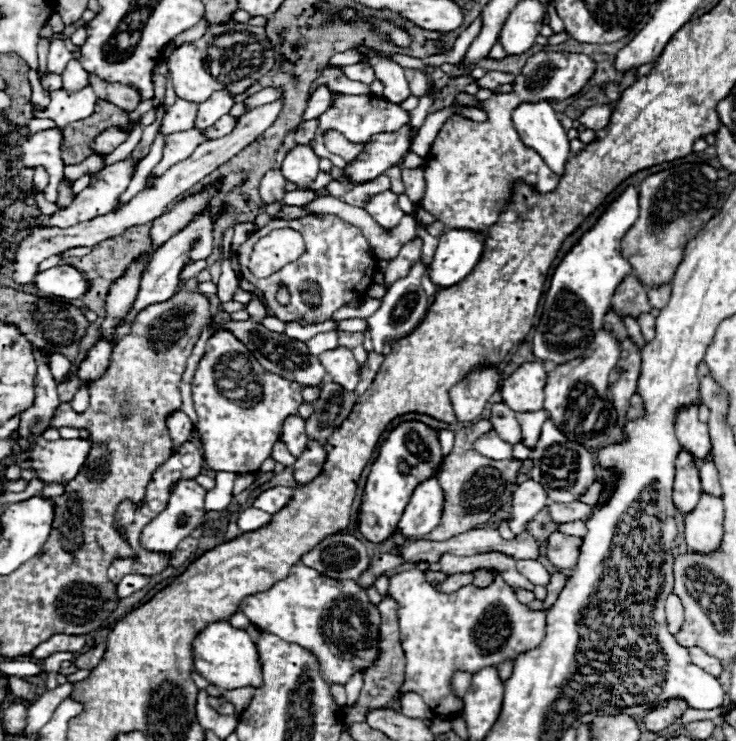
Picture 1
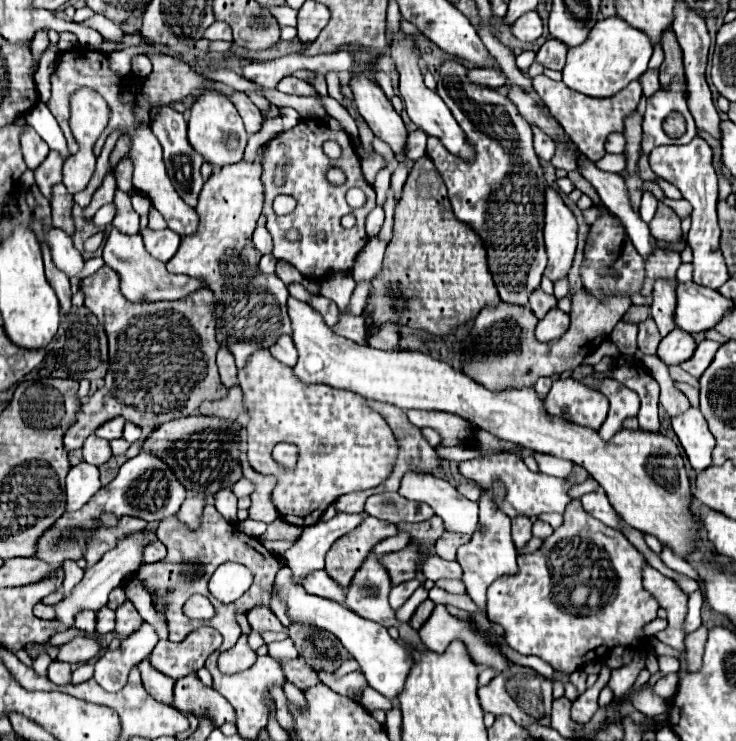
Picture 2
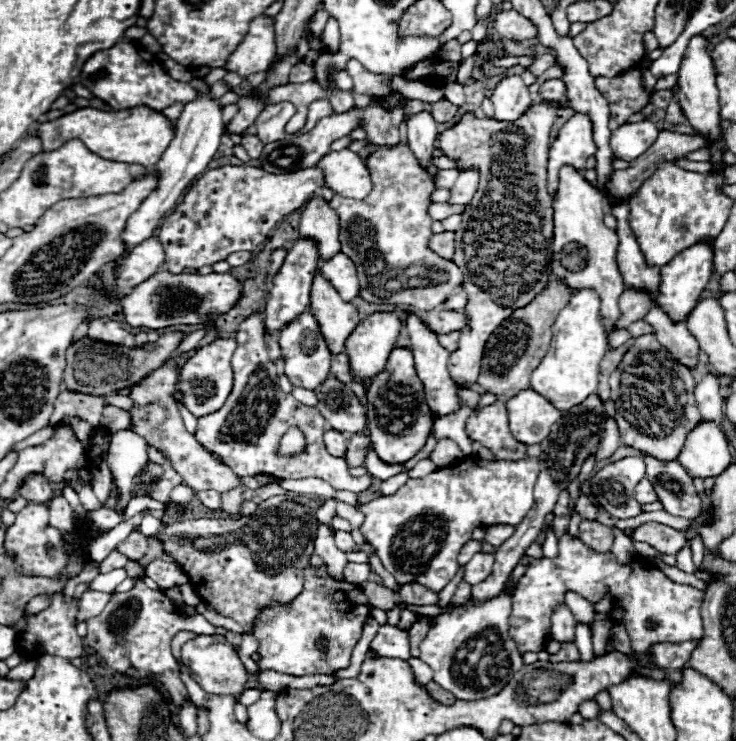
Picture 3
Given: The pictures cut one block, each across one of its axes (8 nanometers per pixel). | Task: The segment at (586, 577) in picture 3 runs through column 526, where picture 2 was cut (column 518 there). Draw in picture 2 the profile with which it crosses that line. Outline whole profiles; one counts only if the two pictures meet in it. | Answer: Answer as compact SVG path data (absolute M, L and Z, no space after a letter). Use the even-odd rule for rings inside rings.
M574 500L564 512L562 526L558 526L554 534L544 540L542 548L532 554L518 556L518 572L492 582L488 588L488 616L506 630L506 642L516 652L538 656L554 670L574 672L578 666L602 658L614 646L634 646L638 640L642 640L638 646L648 646L642 630L648 622L656 620L658 602L642 586L644 564L648 564L646 558L622 532L604 526L600 520L582 510L580 500ZM562 540L564 564L558 562L562 556L556 552L560 550L558 546Z

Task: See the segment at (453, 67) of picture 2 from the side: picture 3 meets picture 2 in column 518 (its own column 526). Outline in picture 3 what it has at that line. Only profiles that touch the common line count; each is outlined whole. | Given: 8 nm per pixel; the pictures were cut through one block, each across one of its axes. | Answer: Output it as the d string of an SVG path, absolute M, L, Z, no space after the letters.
M542 102L542 104L536 104L534 108L530 108L516 122L498 122L498 120L476 118L472 114L466 114L454 128L450 128L450 130L446 130L438 136L438 148L444 152L444 156L460 160L460 166L458 166L460 172L470 168L470 166L476 166L480 170L480 188L474 194L472 202L468 202L468 206L462 214L462 226L460 226L460 230L456 230L456 252L454 252L454 258L452 258L452 262L464 274L462 290L468 294L468 306L466 306L464 312L470 316L470 324L462 330L458 350L452 352L450 360L448 360L448 372L452 374L452 380L456 382L458 388L468 388L468 384L476 382L476 378L480 374L480 360L482 360L482 354L484 354L484 344L486 344L488 336L496 330L496 326L500 326L500 322L504 322L504 318L508 318L514 310L524 308L528 302L532 302L532 298L536 298L536 294L540 294L540 290L544 290L544 286L550 282L550 270L552 270L550 262L552 262L552 238L554 238L554 234L552 234L552 202L550 202L548 192L546 192L546 164L548 164L548 134L550 134L550 126L556 120L556 110L558 110L558 106L548 106L548 102Z

